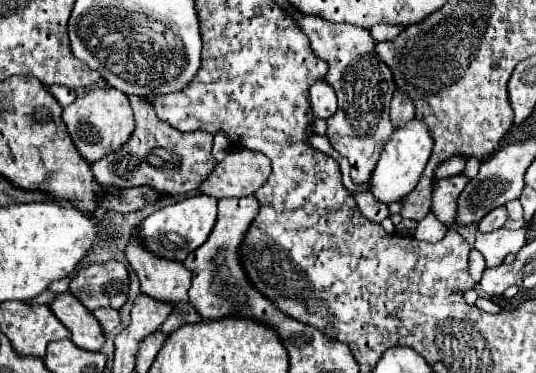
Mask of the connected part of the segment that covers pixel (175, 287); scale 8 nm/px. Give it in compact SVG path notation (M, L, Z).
M134 234L126 246L126 258L140 278L142 294L170 304L188 300L190 272L182 266L182 262L162 260L152 252L146 252Z

